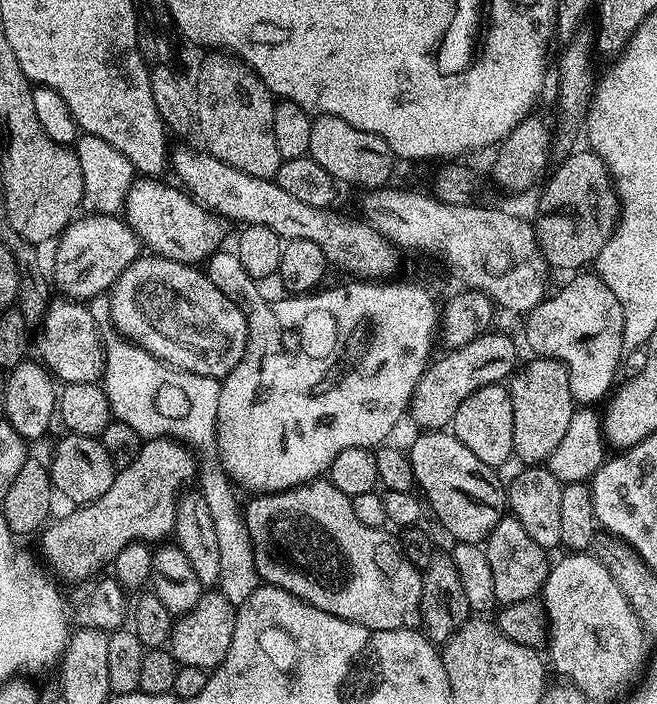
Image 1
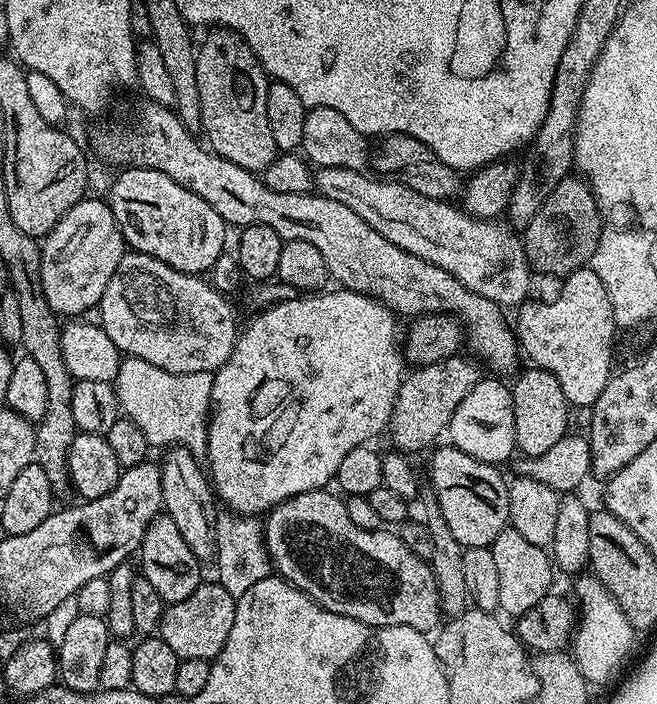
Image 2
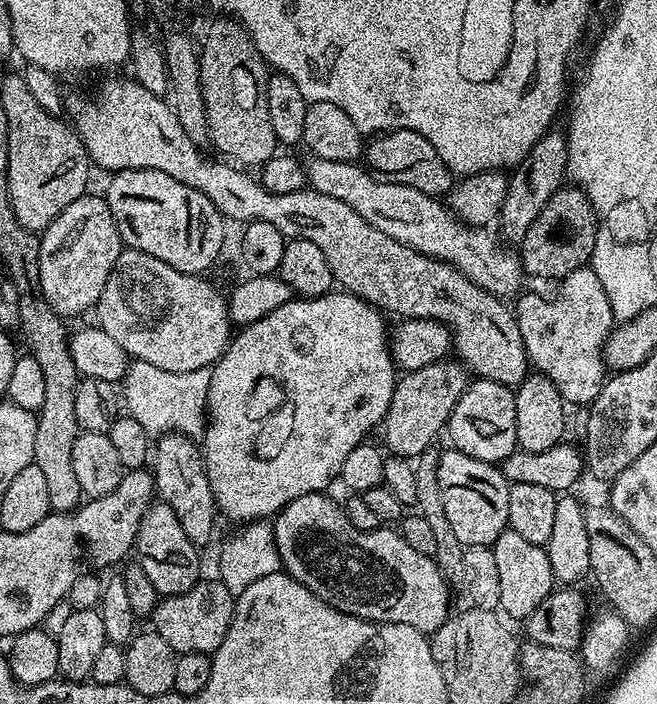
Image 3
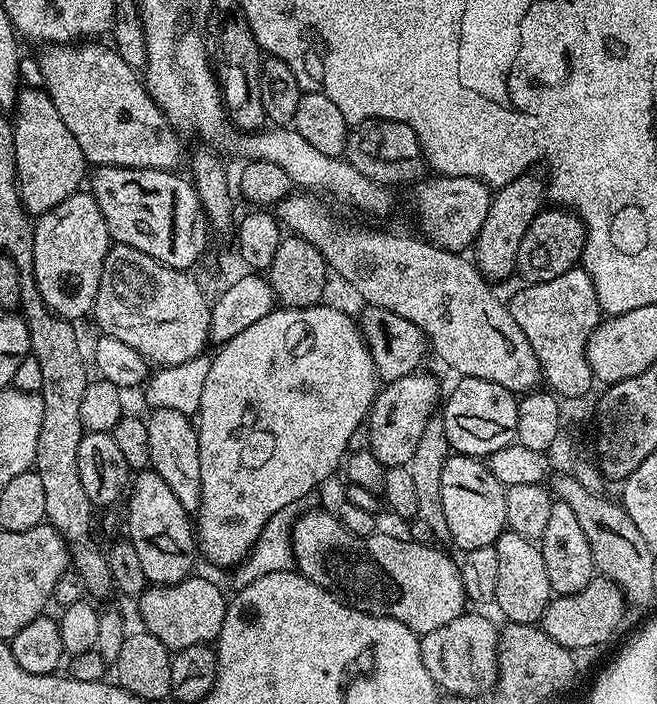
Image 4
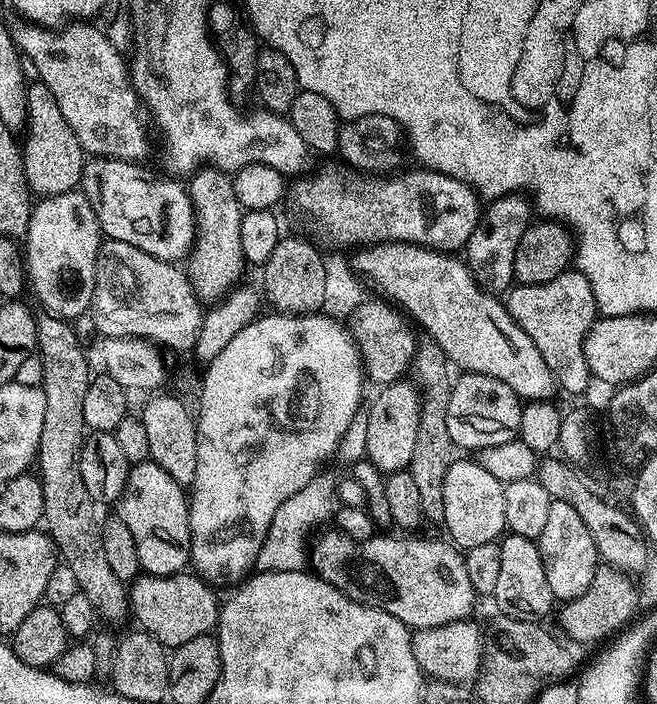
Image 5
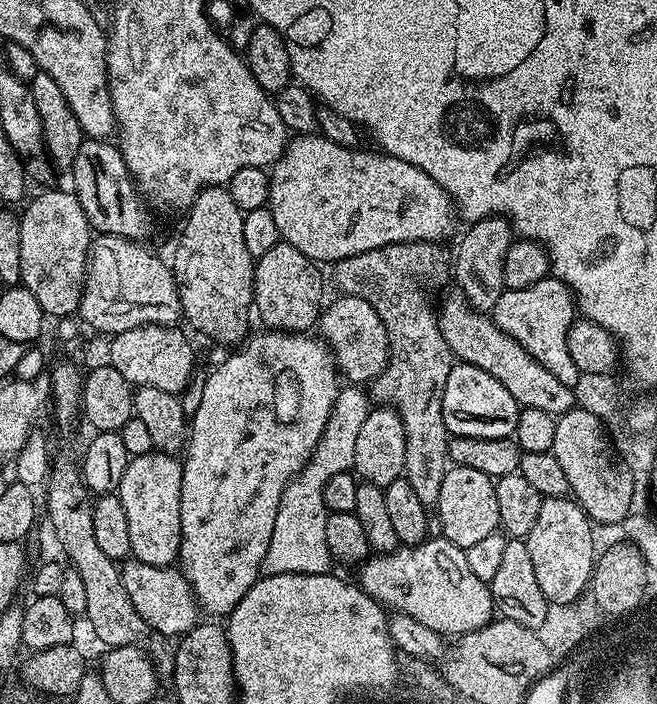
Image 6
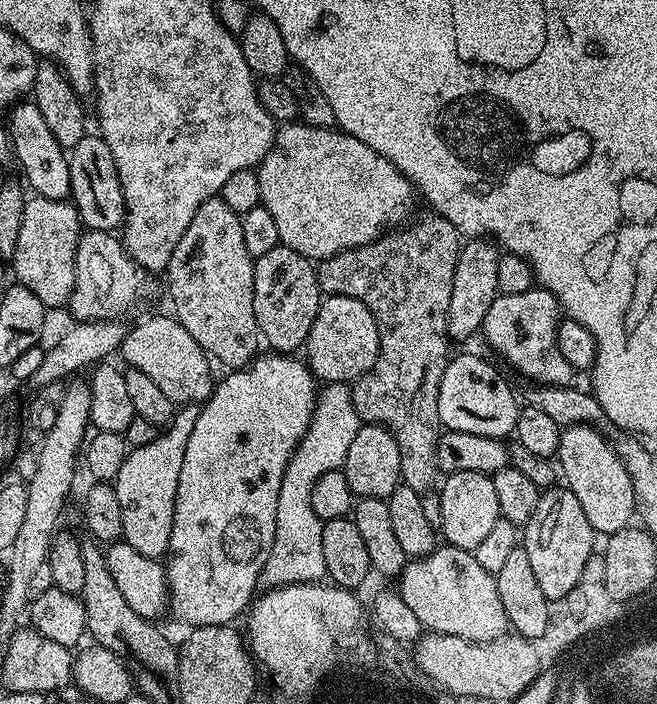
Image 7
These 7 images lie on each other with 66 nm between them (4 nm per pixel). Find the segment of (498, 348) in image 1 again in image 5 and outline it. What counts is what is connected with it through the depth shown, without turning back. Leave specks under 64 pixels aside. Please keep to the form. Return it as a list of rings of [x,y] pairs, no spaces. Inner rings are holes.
[[[411,383],[385,384],[366,408],[366,450],[364,455],[379,472],[403,472],[414,458],[414,442],[420,425],[420,396]]]

